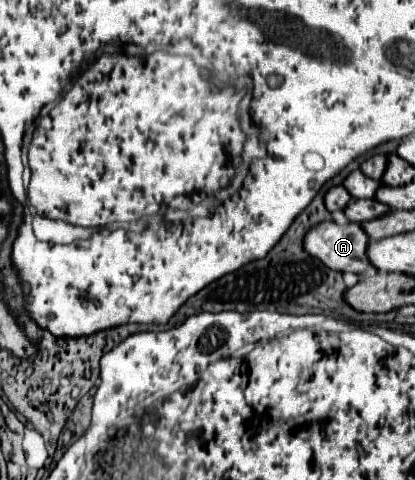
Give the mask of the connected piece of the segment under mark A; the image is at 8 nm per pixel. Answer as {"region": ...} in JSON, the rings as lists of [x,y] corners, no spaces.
{"region":[[[322,222],[318,226],[314,226],[306,238],[304,238],[304,248],[306,252],[310,252],[310,256],[318,258],[320,262],[324,262],[328,268],[338,270],[338,272],[354,272],[354,274],[368,274],[368,272],[376,272],[376,268],[370,264],[368,256],[366,256],[366,248],[368,248],[368,236],[364,232],[364,228],[360,224],[346,224],[340,226],[336,222]]]}

